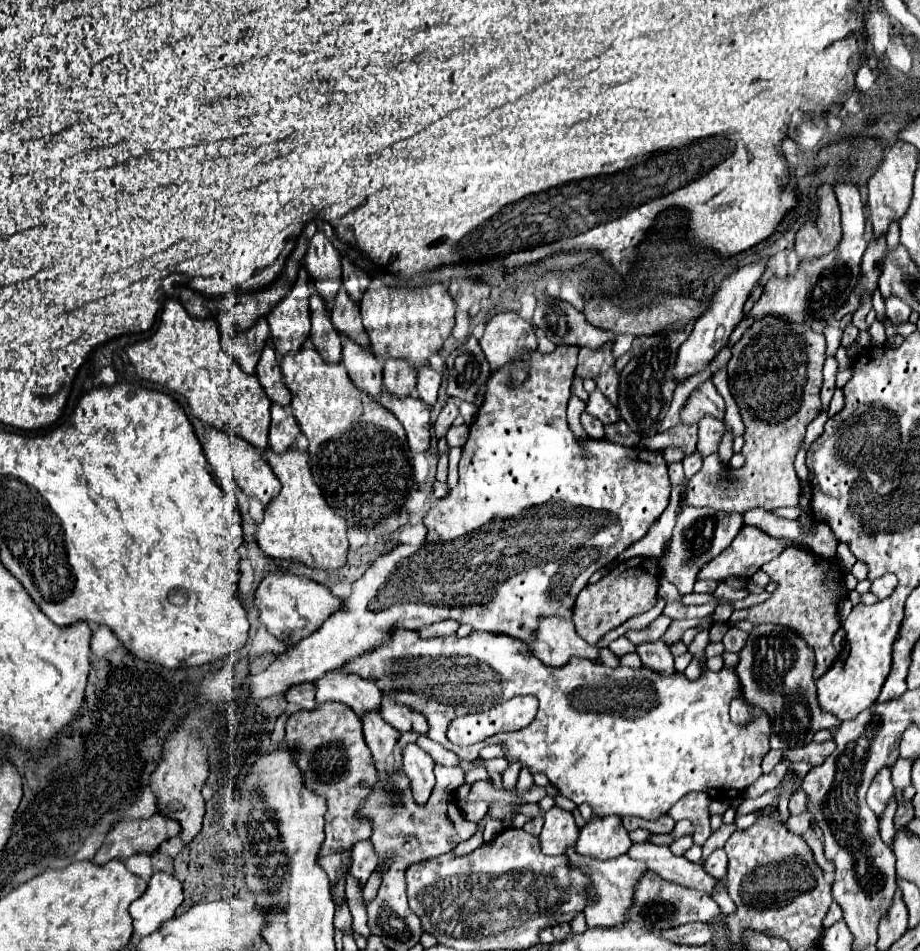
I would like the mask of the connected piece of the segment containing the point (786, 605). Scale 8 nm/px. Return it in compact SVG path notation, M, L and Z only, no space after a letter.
M785 547L778 557L765 563L761 569L765 569L765 573L769 573L769 577L779 585L777 591L765 603L753 605L749 609L733 611L731 621L745 619L745 621L751 621L753 625L777 623L777 625L785 625L785 627L797 631L809 643L809 647L815 649L815 657L817 657L815 679L821 677L831 667L835 657L838 657L838 652L831 645L831 637L839 629L837 605L835 605L833 593L823 589L823 581L829 571L833 571L837 577L843 579L839 563L823 559L813 553L805 555L805 551L797 549L797 547Z

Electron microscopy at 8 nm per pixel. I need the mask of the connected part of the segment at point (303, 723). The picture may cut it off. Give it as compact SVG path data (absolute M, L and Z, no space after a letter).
M321 703L317 711L297 711L287 719L285 741L295 749L297 767L305 775L305 785L327 797L325 841L319 855L351 849L353 843L371 837L371 823L357 815L363 799L377 783L371 751L363 739L361 719L345 703Z

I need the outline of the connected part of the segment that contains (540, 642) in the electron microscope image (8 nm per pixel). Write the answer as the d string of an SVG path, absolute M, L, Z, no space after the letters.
M557 615L541 619L537 635L533 635L533 643L529 643L529 651L549 667L561 667L571 657L599 661L599 647L585 643L575 635L573 621L557 619Z

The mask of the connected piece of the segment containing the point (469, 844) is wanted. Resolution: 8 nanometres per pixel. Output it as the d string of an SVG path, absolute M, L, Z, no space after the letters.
M486 815L478 822L479 830L467 841L460 843L455 849L454 852L457 856L464 856L475 849L480 847L483 844L483 831L486 825Z

